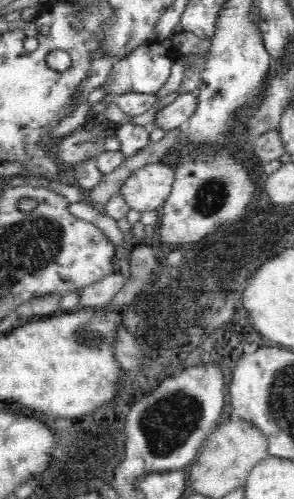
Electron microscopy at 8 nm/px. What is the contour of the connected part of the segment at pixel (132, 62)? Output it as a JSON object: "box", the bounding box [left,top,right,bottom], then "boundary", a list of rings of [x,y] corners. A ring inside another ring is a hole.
{"box":[103,41,178,94],"boundary":[[[157,41],[147,43],[133,49],[125,58],[115,63],[106,81],[103,83],[105,94],[125,94],[126,92],[138,92],[143,94],[156,93],[167,84],[171,76],[171,66],[178,56],[177,52],[166,49]]]}

